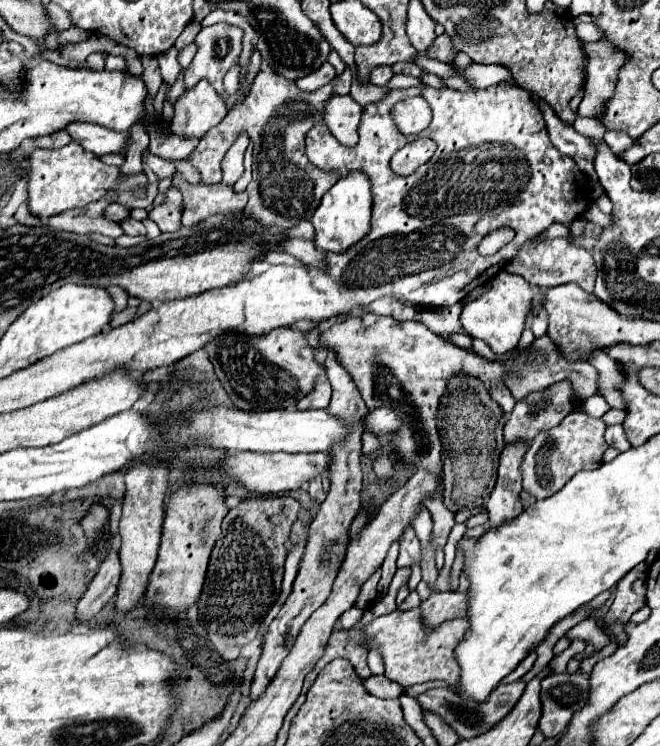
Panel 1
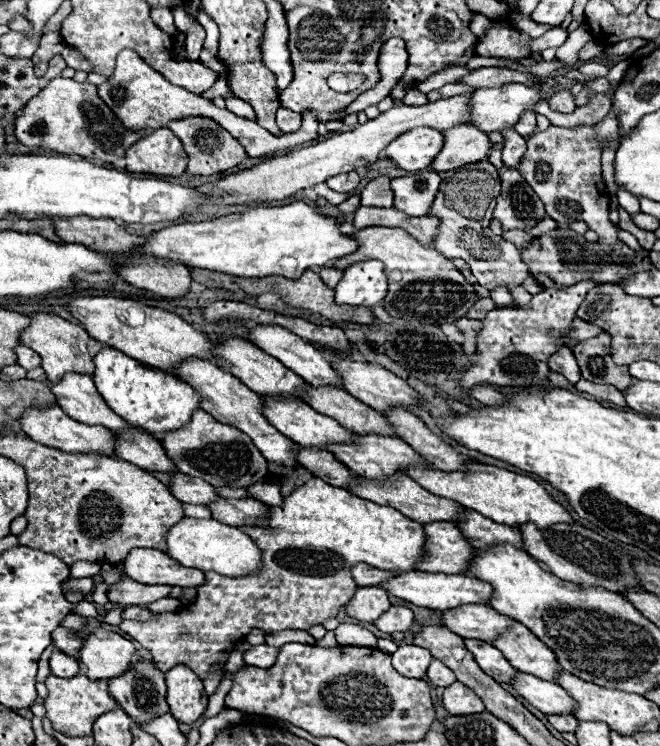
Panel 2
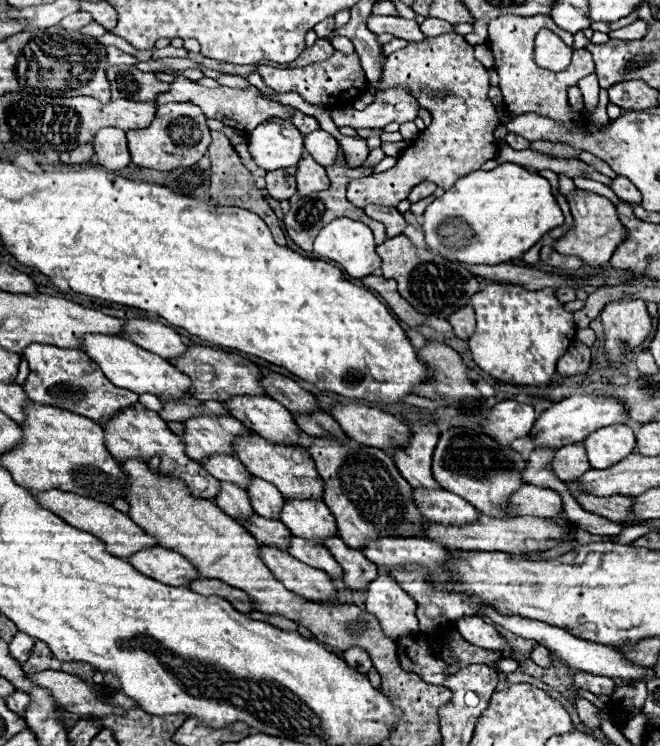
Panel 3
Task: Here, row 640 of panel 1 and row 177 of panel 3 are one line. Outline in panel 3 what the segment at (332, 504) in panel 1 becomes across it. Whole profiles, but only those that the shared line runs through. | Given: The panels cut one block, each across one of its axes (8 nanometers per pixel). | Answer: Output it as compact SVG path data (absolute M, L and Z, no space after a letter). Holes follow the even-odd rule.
M284 168L284 170L274 170L266 174L266 190L272 198L276 200L286 200L292 194L296 194L296 180L294 180L296 168Z

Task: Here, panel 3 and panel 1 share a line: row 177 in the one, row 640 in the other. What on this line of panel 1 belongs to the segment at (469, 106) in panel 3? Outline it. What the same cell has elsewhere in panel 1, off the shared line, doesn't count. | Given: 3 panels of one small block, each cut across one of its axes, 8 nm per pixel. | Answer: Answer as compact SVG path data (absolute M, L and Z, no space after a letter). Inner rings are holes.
M394 610L388 616L376 618L370 626L366 626L366 642L368 648L378 648L384 666L386 666L386 678L400 682L400 684L416 684L416 682L428 682L428 680L444 680L454 686L454 680L460 680L460 666L456 662L454 650L464 640L470 624L468 620L446 620L436 628L426 630L422 610Z

